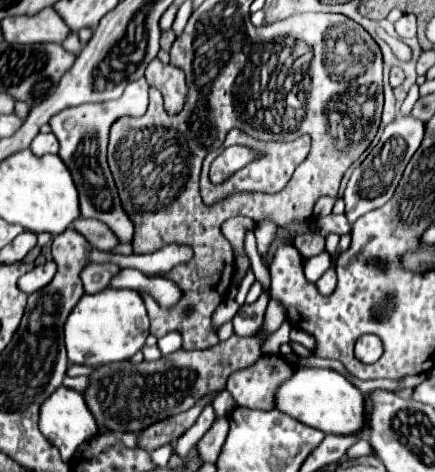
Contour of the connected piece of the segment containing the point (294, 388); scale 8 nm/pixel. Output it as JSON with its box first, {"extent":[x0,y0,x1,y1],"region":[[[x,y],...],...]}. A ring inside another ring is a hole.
{"extent":[275,367,369,435],"region":[[[295,367],[291,379],[287,379],[275,395],[277,409],[295,417],[297,421],[323,431],[325,435],[359,435],[369,429],[369,419],[365,413],[365,395],[353,387],[343,375],[331,369],[317,367]]]}

